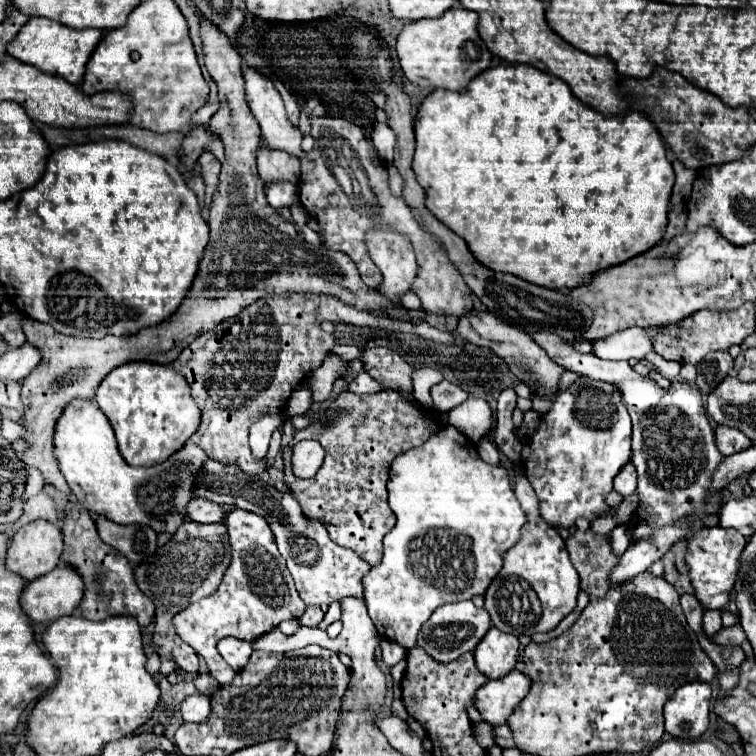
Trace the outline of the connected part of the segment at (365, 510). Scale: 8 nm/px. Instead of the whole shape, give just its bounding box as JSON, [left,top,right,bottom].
[282,388,442,566]

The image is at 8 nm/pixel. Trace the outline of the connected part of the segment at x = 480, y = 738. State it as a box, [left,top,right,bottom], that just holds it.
[472,721,495,750]

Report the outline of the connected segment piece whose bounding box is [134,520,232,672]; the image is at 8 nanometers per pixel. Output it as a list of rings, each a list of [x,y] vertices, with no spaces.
[[[186,520],[178,532],[172,536],[172,540],[158,548],[154,558],[150,562],[142,562],[142,566],[136,566],[136,582],[140,590],[152,598],[156,606],[156,628],[152,642],[156,644],[156,650],[162,660],[174,660],[182,670],[198,672],[198,656],[194,650],[178,638],[172,616],[178,614],[178,610],[184,610],[192,602],[206,598],[214,594],[224,578],[224,572],[228,570],[232,562],[232,548],[228,542],[228,530],[224,522],[218,524],[198,524]]]

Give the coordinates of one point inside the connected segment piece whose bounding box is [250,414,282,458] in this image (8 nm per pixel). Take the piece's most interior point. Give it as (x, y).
(260, 435)

